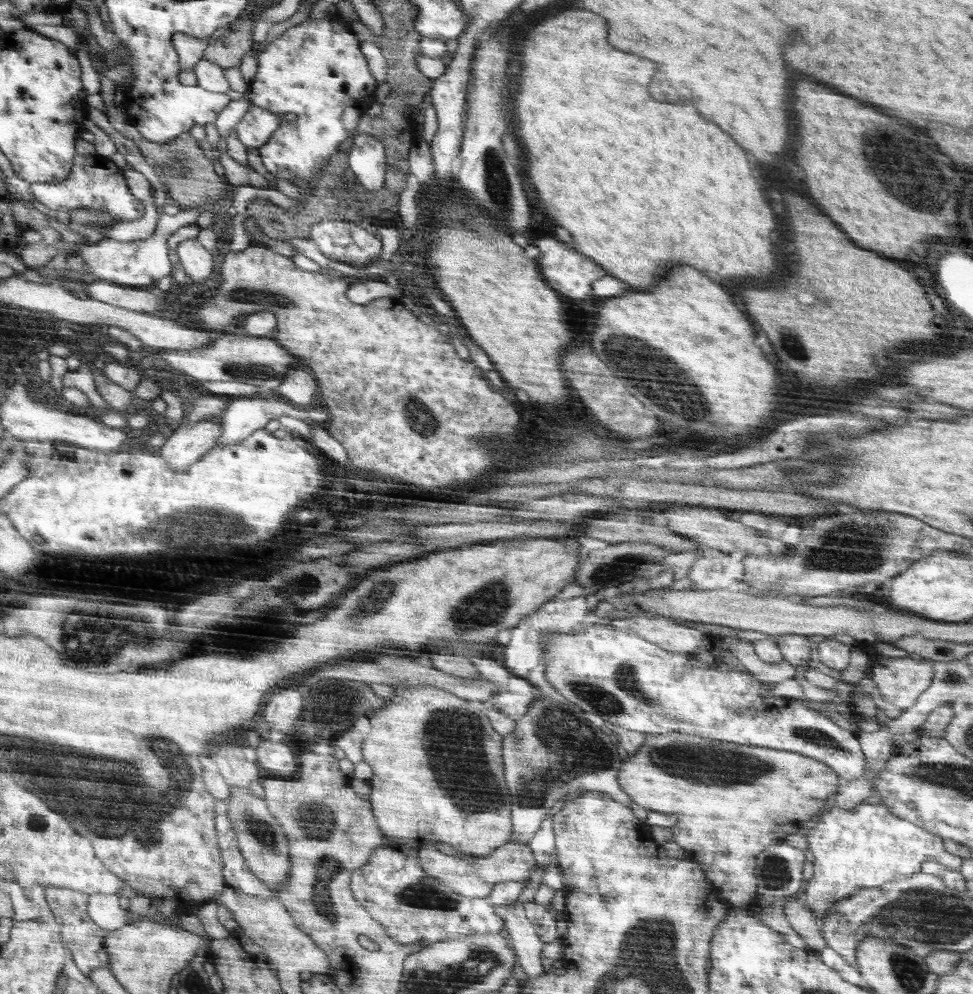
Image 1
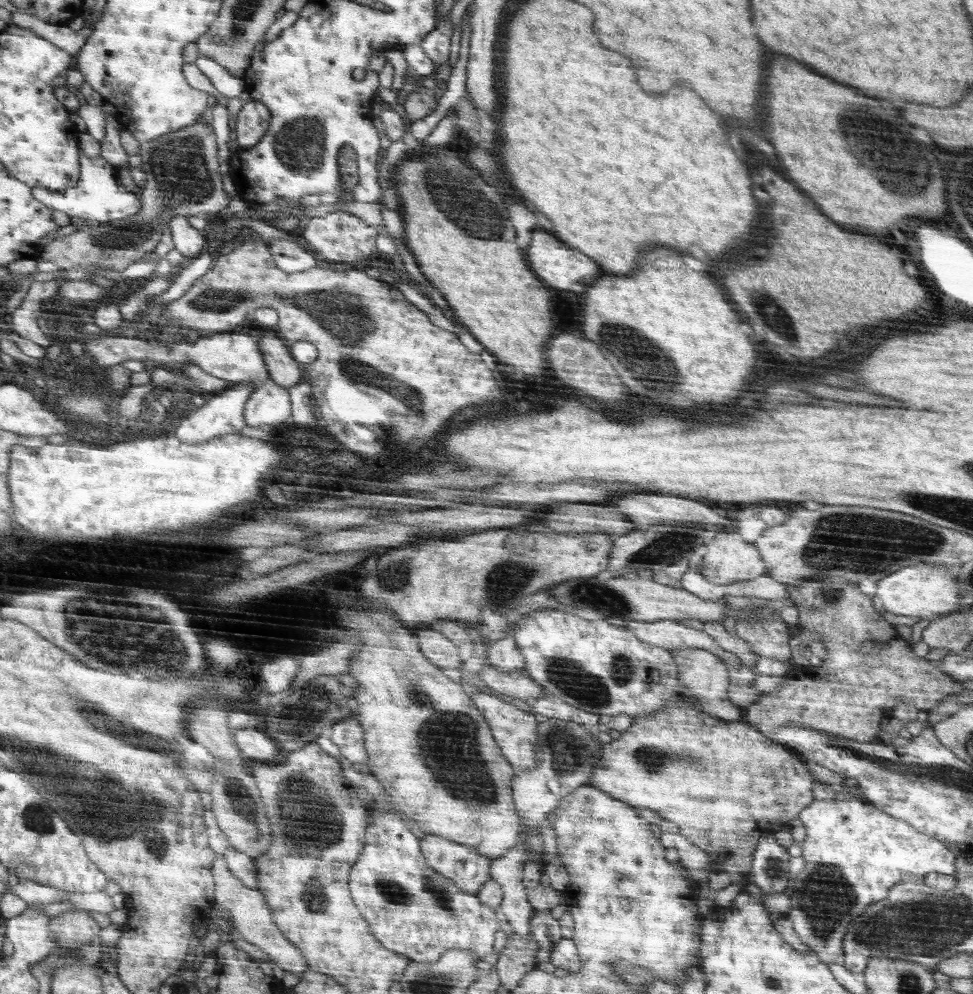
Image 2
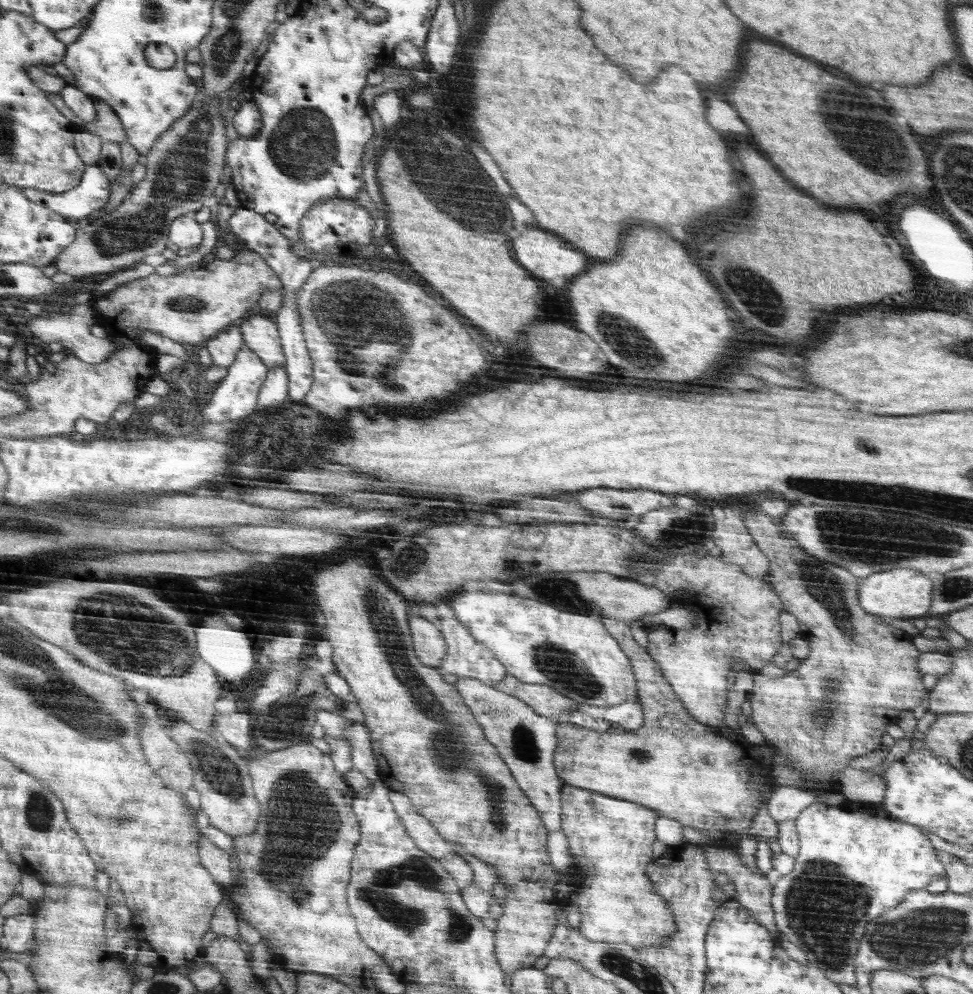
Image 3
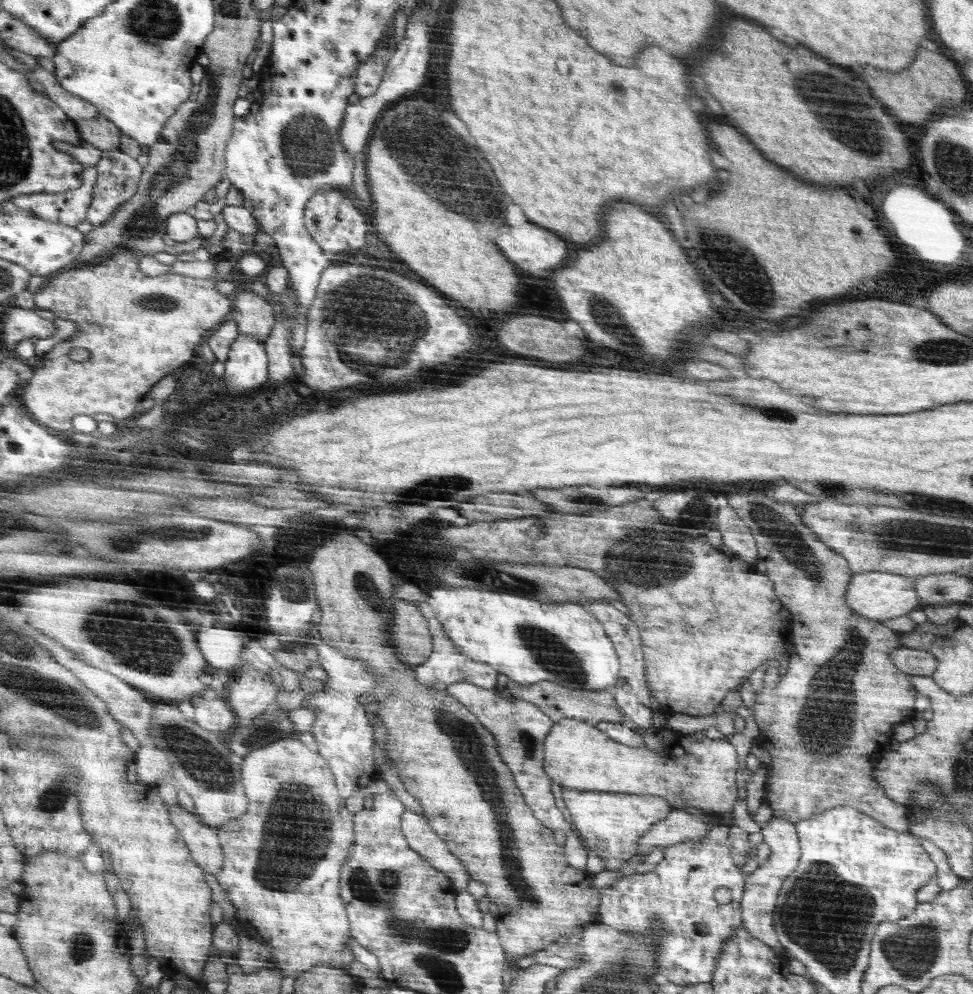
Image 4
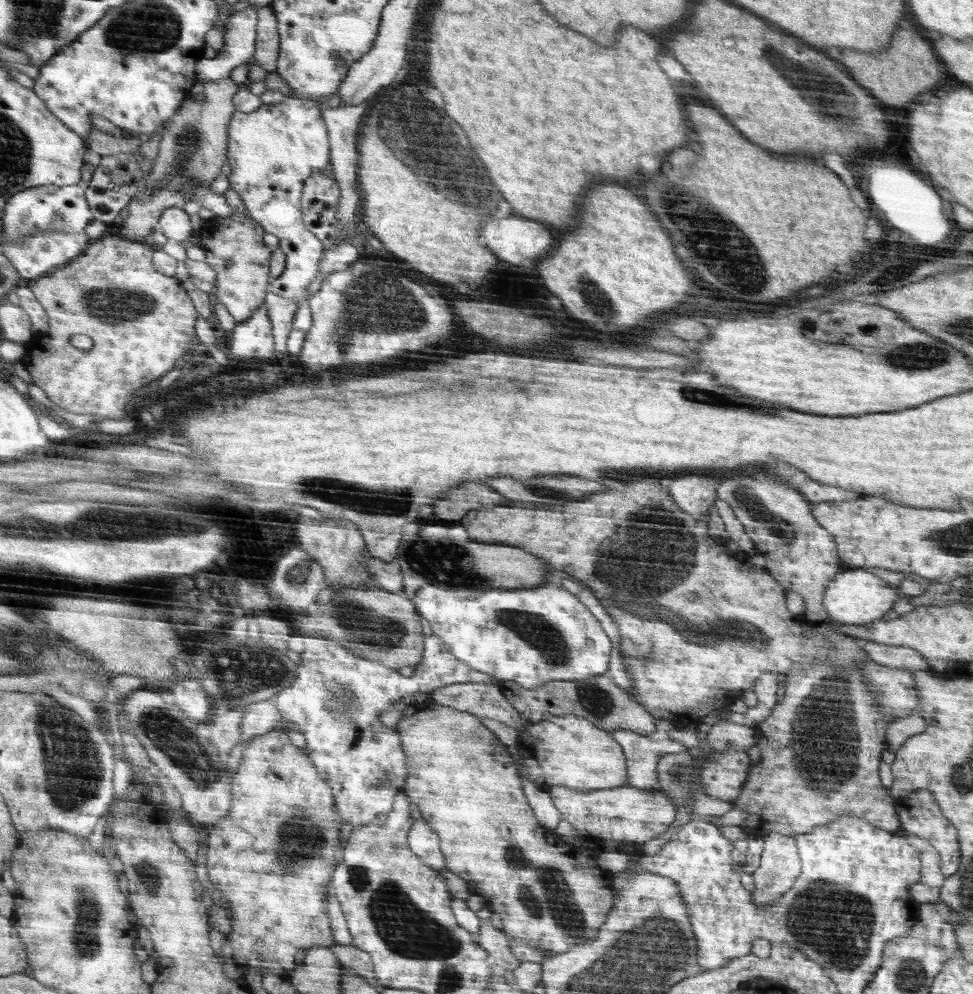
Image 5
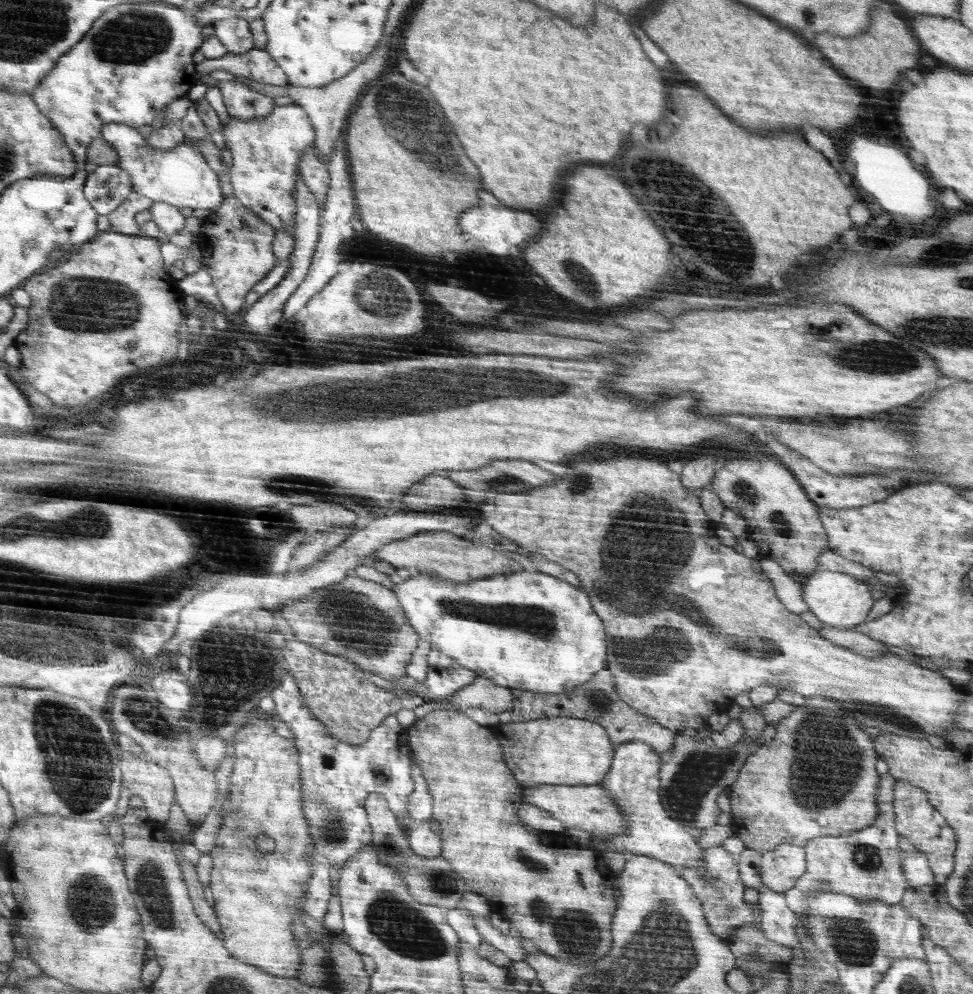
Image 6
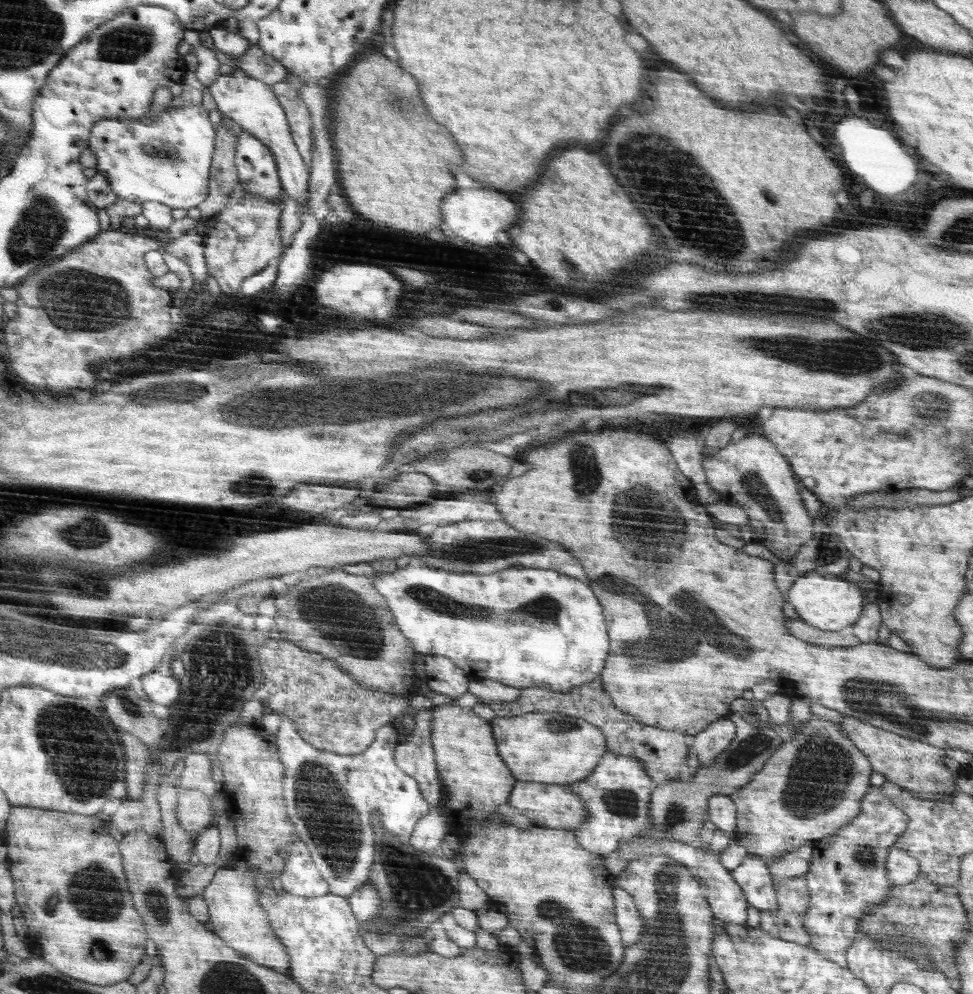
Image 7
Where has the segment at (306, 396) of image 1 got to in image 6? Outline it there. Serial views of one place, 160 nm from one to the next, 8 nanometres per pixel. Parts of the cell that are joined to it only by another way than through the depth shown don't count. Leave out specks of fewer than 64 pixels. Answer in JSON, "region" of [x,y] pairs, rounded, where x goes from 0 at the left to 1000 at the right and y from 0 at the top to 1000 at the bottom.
{"region":[[[240,197],[231,198],[227,207],[217,213],[211,221],[209,236],[203,237],[207,264],[217,278],[223,299],[231,311],[242,315],[253,310],[253,298],[263,286],[273,280],[282,264],[281,243],[284,231],[270,222],[260,211],[249,207]]]}

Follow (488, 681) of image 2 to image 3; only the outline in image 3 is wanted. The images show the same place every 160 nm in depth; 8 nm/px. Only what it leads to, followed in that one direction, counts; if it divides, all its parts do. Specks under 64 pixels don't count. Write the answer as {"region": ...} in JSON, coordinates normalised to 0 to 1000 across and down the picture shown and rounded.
{"region":[[[522,678],[506,690],[514,696],[538,704],[555,720],[564,722],[568,726],[576,724],[578,719],[595,710],[593,705],[571,696],[566,690],[543,688],[540,685],[532,684],[530,680]]]}

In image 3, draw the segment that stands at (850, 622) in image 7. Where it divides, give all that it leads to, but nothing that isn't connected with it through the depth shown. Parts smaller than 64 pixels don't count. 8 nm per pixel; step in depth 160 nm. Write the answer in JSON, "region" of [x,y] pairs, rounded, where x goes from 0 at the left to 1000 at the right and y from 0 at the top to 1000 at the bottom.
{"region":[[[935,571],[914,573],[892,579],[885,588],[884,609],[890,616],[913,622],[938,624],[951,621],[958,606],[958,585],[956,577]]]}

